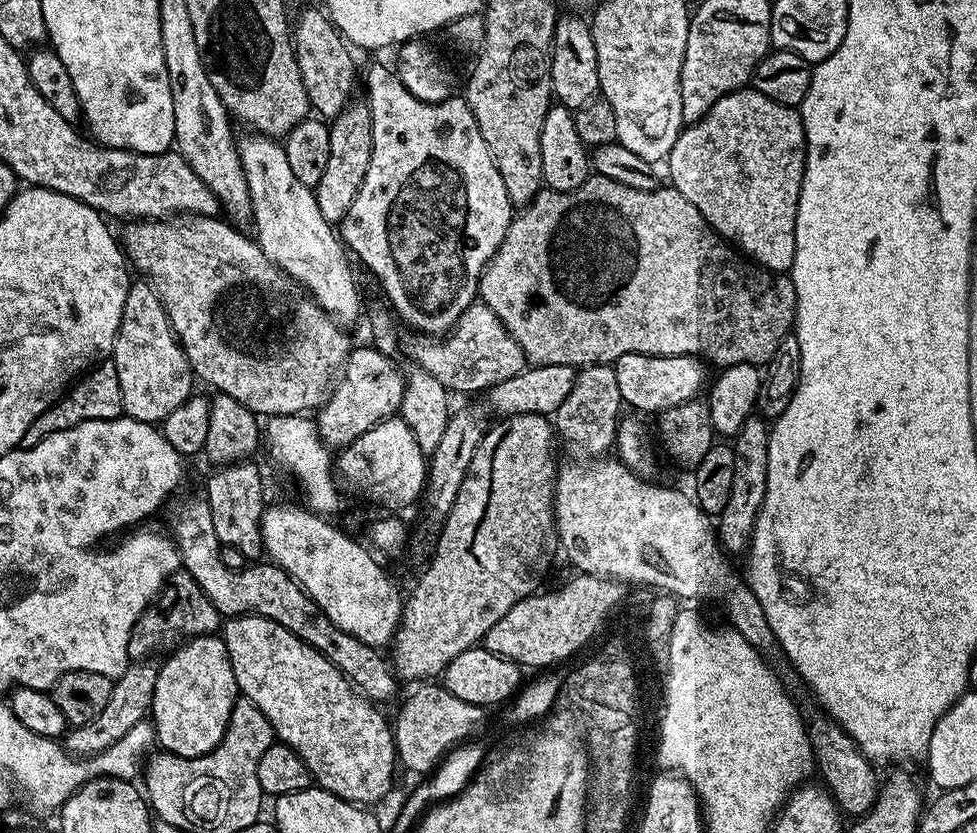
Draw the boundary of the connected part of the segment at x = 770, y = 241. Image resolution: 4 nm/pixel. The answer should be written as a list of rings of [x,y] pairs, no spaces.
[[[745,86],[738,92],[731,92],[722,98],[718,98],[718,102],[714,102],[714,106],[710,106],[710,110],[705,116],[697,120],[695,124],[687,125],[681,132],[678,142],[674,142],[674,146],[668,151],[666,165],[668,164],[668,176],[672,179],[669,180],[671,187],[677,188],[682,194],[682,198],[690,198],[690,202],[694,202],[694,206],[698,206],[702,218],[706,218],[708,225],[719,236],[735,245],[747,259],[759,264],[762,268],[768,269],[769,272],[787,273],[792,267],[796,253],[796,215],[798,214],[798,202],[804,181],[805,155],[804,123],[799,111],[785,104],[774,102],[774,98],[766,98],[766,94],[757,92],[751,86]]]

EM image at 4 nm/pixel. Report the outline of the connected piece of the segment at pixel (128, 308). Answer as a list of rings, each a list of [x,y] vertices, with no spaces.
[[[146,282],[139,283],[128,285],[126,306],[122,310],[122,322],[110,353],[110,363],[118,370],[123,415],[156,426],[193,395],[194,373],[180,341],[172,333],[158,294]]]

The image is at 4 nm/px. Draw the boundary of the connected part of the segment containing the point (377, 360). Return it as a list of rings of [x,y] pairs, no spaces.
[[[374,346],[353,347],[349,351],[348,363],[344,365],[342,375],[335,381],[328,399],[320,405],[315,417],[320,439],[329,449],[344,449],[380,421],[399,413],[405,373],[396,369],[396,362],[393,357],[383,356]]]

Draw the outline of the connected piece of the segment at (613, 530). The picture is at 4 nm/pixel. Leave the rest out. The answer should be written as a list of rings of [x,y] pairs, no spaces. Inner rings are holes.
[[[592,458],[587,462],[576,462],[580,464],[568,464],[559,469],[554,481],[554,523],[556,525],[556,535],[558,537],[559,547],[564,548],[564,552],[568,555],[570,563],[576,567],[575,571],[580,574],[590,576],[607,576],[610,580],[618,580],[632,584],[653,584],[656,590],[663,590],[665,593],[685,600],[713,600],[716,604],[721,604],[724,607],[724,612],[728,615],[727,623],[736,631],[742,634],[742,638],[746,638],[746,642],[750,642],[750,646],[754,646],[757,652],[765,658],[772,658],[772,655],[777,655],[778,645],[774,638],[774,630],[770,630],[770,622],[766,618],[766,614],[762,610],[762,606],[758,602],[758,598],[752,593],[748,587],[747,579],[743,575],[740,576],[732,569],[732,564],[729,557],[726,555],[723,548],[720,547],[717,529],[714,527],[713,521],[710,519],[707,512],[700,509],[700,505],[696,503],[691,495],[688,496],[684,492],[679,492],[676,488],[663,488],[662,485],[656,484],[651,479],[644,479],[636,476],[631,472],[623,461],[619,458]]]

